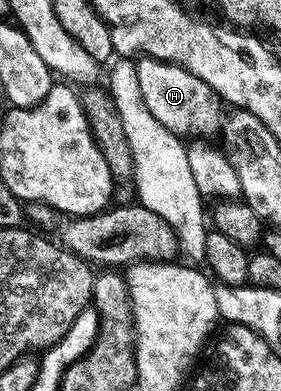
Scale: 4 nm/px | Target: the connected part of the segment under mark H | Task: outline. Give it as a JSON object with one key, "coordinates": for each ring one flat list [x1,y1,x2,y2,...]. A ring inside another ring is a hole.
{"coordinates":[[141,56,144,69,137,69,138,83,141,84,142,99,151,115,165,125,169,132,180,139,198,139,221,128,222,101,202,79,181,65,158,61,150,56]]}

